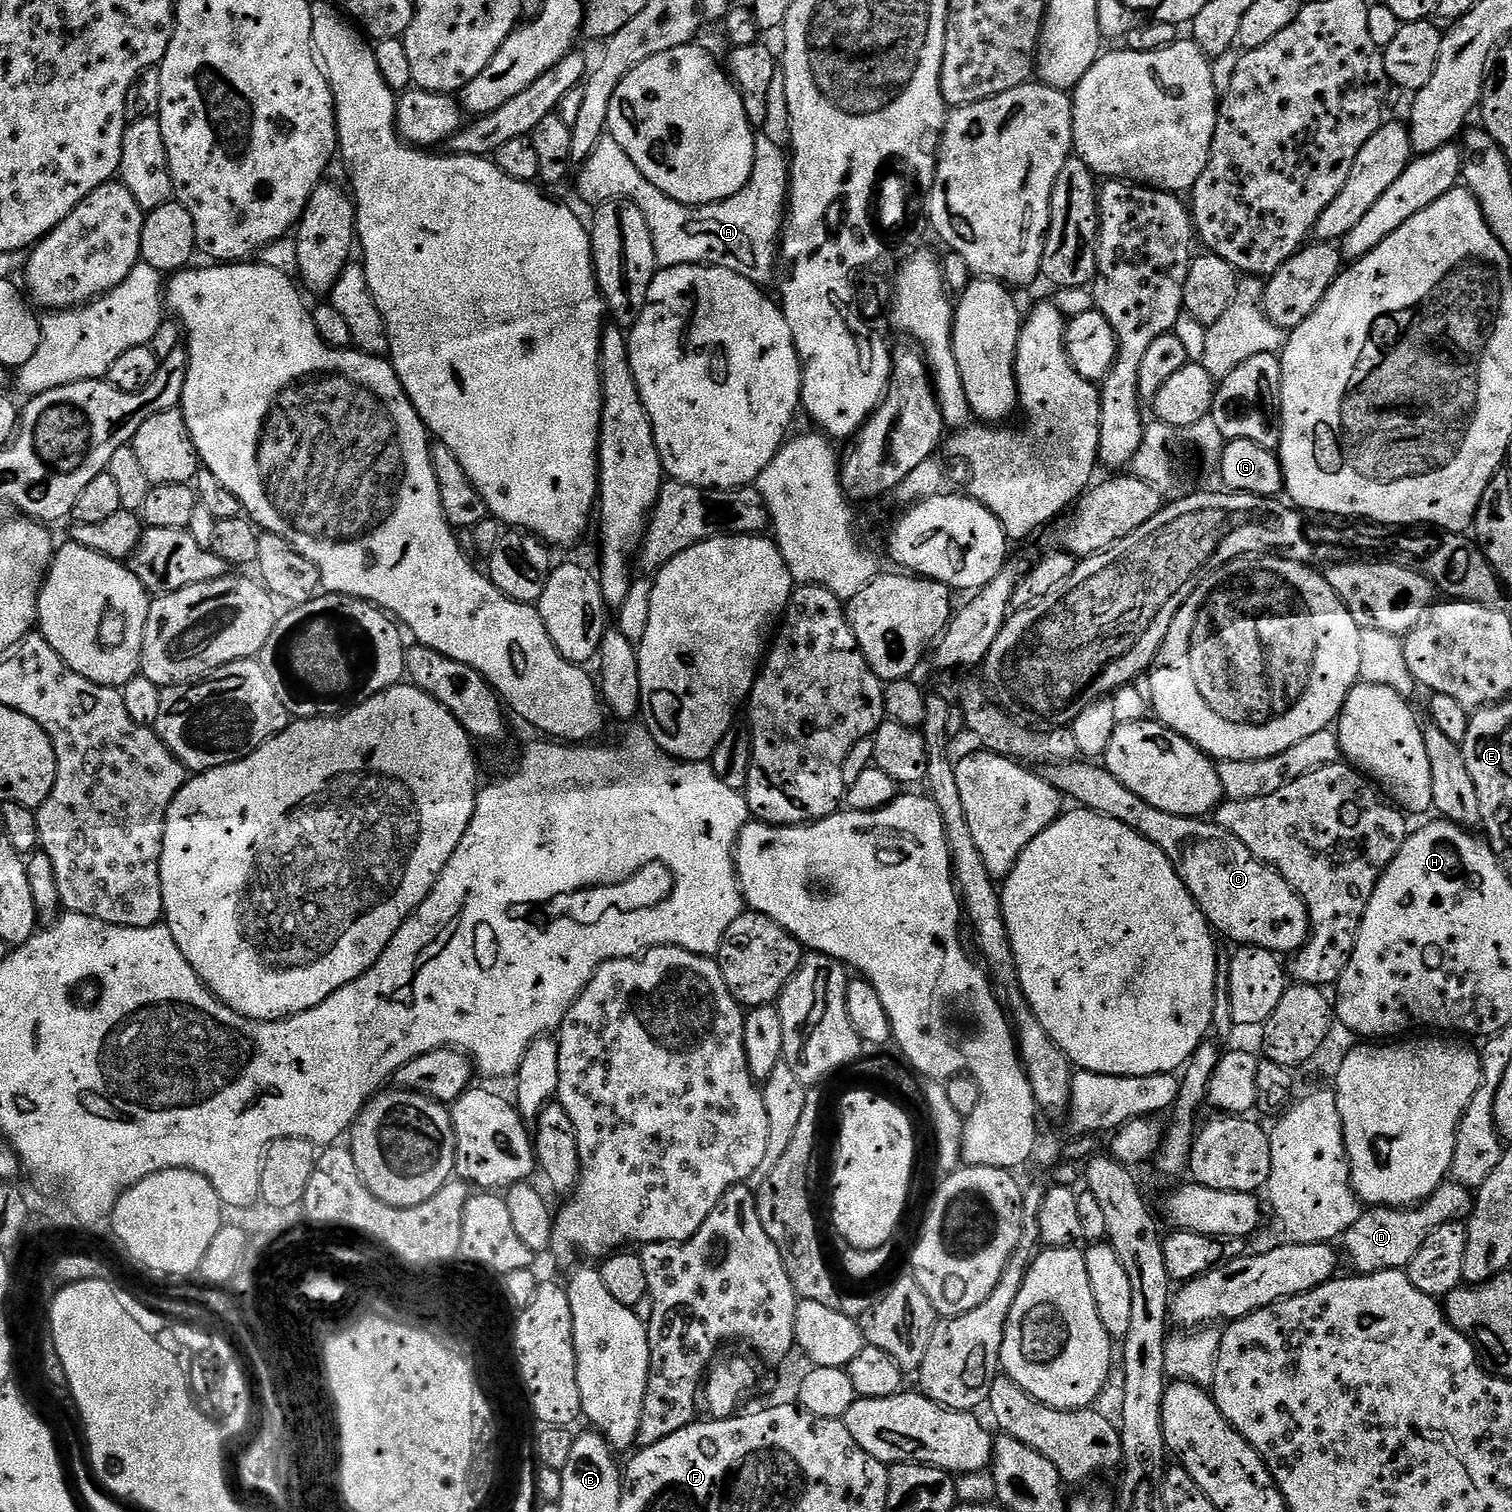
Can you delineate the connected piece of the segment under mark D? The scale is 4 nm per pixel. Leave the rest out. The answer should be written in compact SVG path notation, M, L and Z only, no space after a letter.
M1445 1182L1438 1186L1438 1190L1434 1190L1434 1194L1430 1194L1430 1198L1411 1208L1401 1210L1369 1207L1361 1211L1357 1221L1345 1230L1342 1237L1343 1255L1347 1263L1349 1260L1356 1267L1353 1269L1360 1274L1407 1269L1414 1254L1418 1254L1422 1242L1426 1242L1426 1238L1434 1234L1438 1226L1446 1226L1467 1217L1471 1213L1473 1203L1473 1193L1463 1184Z

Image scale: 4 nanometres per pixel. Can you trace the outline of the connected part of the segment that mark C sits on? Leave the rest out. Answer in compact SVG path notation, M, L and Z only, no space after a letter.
M1095 763L1050 764L1043 769L1042 775L1046 782L1050 782L1050 786L1060 791L1061 797L1068 799L1069 796L1070 799L1077 800L1080 803L1077 805L1081 809L1097 812L1106 818L1114 818L1130 826L1130 830L1154 842L1154 846L1158 846L1158 850L1162 850L1162 854L1170 858L1178 878L1182 878L1186 890L1190 890L1190 894L1195 898L1196 904L1209 924L1221 937L1229 936L1234 942L1233 945L1265 948L1277 954L1285 954L1284 952L1295 954L1304 947L1310 935L1308 911L1304 905L1304 899L1288 885L1286 878L1282 878L1273 868L1269 868L1257 856L1250 854L1250 850L1246 850L1241 840L1234 838L1234 834L1230 834L1219 824L1195 816L1166 814L1166 810L1158 810L1158 806L1150 806L1150 802L1138 798L1134 790L1126 790L1126 786L1122 786L1122 782L1118 782L1118 778L1114 778L1114 774L1110 774L1107 768L1103 766L1095 768L1092 764Z

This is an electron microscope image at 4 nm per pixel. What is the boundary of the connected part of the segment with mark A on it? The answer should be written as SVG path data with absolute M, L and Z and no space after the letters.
M605 134L594 150L579 165L580 177L576 180L576 192L591 206L599 206L608 200L629 200L646 218L646 226L650 226L650 234L654 242L654 254L656 263L660 268L673 268L683 264L713 264L726 270L734 270L734 274L742 274L750 282L761 286L768 286L768 283L775 281L778 276L778 253L786 219L788 207L788 186L790 183L790 156L787 151L780 149L776 140L771 140L763 134L756 137L756 157L754 158L754 170L750 174L750 182L725 200L719 200L716 204L701 204L693 206L674 202L658 186L651 184L630 162L630 154L614 142L614 138Z

